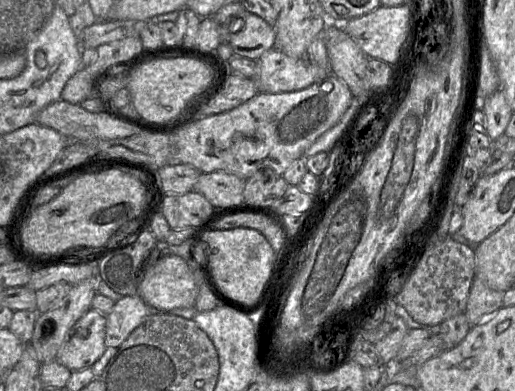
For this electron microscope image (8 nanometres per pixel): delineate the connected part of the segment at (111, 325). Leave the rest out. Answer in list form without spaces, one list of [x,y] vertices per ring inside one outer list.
[[[139,295],[122,296],[106,316],[106,347],[119,348],[149,315],[150,306]]]

